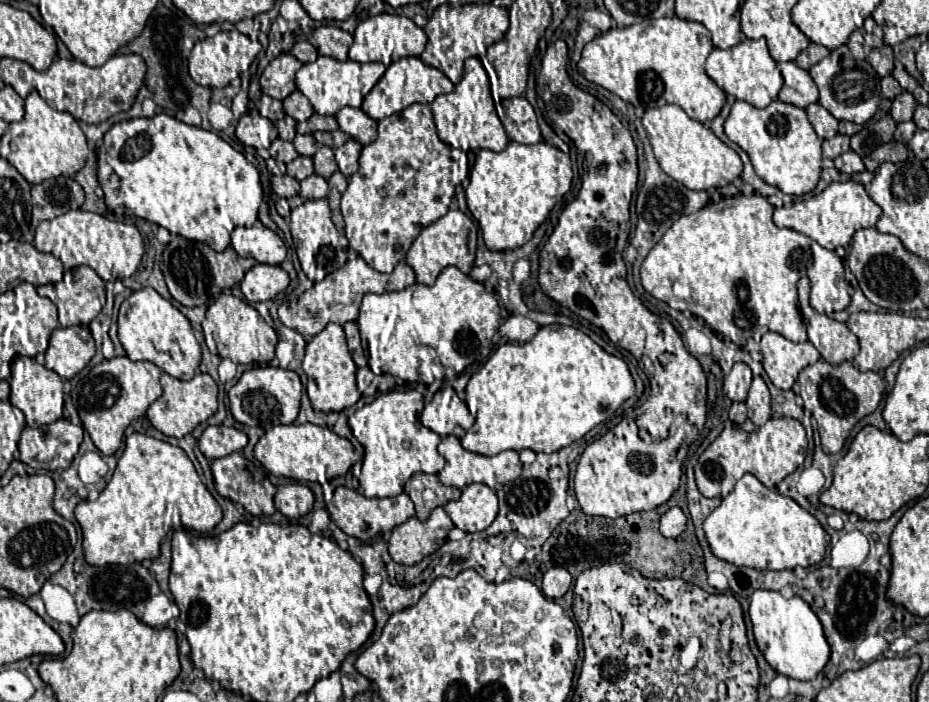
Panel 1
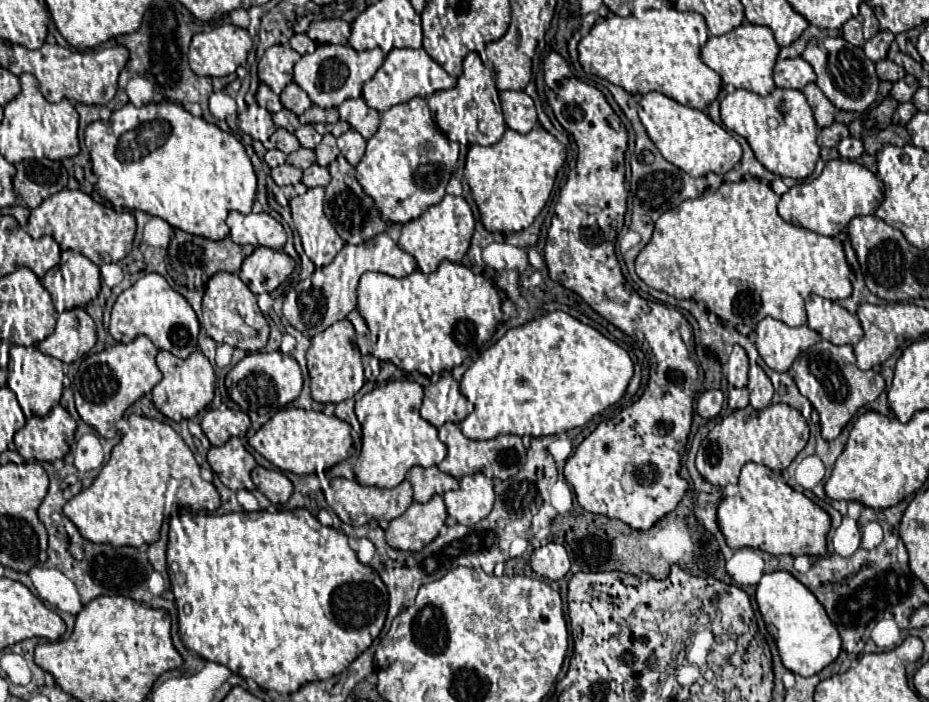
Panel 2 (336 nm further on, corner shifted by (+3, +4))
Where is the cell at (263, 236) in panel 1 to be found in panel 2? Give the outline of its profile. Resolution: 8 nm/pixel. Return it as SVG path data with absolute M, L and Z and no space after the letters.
M231 211L227 217L227 225L231 229L231 239L239 245L263 245L271 249L283 249L287 241L287 233L279 221L275 221L267 213L237 213Z

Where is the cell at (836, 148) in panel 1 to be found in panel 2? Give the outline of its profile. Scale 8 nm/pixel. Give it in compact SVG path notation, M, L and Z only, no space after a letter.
M833 123L833 125L819 131L817 143L819 143L819 147L837 147L839 141L847 135L849 135L848 127L841 125L841 123Z

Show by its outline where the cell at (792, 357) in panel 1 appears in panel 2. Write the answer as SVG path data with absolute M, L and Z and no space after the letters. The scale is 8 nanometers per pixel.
M765 317L757 329L757 351L775 371L787 371L795 357L819 341L819 333L807 325L789 327L783 321Z

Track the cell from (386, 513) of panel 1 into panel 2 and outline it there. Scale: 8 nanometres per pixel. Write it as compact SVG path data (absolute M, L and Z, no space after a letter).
M337 477L331 481L331 487L335 491L333 499L333 511L339 515L339 519L347 525L365 525L367 521L391 521L407 511L407 507L413 503L413 489L409 481L403 481L397 487L381 489L381 487L365 487L357 481L349 481L345 477Z

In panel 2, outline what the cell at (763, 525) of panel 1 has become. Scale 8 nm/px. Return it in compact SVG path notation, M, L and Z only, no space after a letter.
M745 463L739 475L739 493L719 505L719 527L731 549L751 547L771 555L825 555L831 517L803 493L789 487L779 471L759 463Z

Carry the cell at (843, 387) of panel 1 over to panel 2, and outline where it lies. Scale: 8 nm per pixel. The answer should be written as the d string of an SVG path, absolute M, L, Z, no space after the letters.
M825 339L817 341L805 353L801 353L791 369L791 377L795 379L801 395L805 395L811 405L817 409L821 417L821 435L823 439L835 439L841 429L851 421L859 407L875 401L885 391L885 381L875 371L861 371L855 365L855 355L851 345L833 345Z

